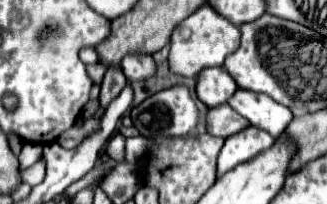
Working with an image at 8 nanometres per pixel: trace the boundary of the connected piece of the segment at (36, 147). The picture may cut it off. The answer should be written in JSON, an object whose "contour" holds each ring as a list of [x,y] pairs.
{"contour":[[[25,143],[23,151],[19,153],[19,165],[21,165],[21,169],[27,169],[27,167],[31,167],[35,161],[39,161],[41,151],[43,151],[43,149],[41,149],[39,143]]]}

